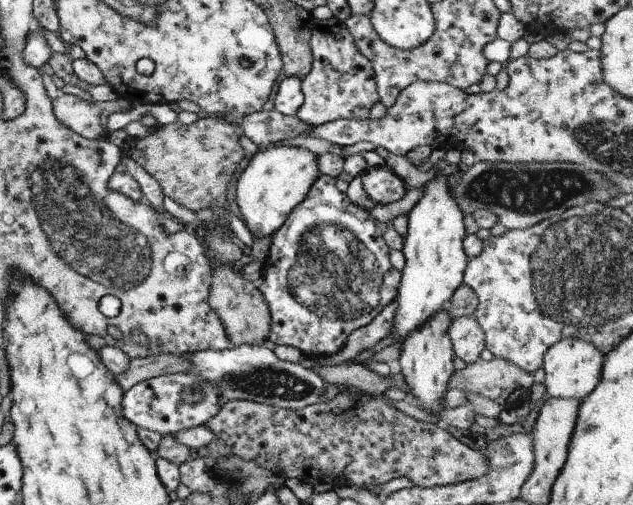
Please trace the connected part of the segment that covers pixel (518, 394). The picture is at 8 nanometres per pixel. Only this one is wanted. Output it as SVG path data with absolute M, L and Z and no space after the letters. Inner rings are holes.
M481 358L461 371L455 371L450 387L458 388L463 392L473 392L499 404L503 410L515 410L527 397L530 396L534 375L522 371L516 364L505 359L494 358L492 361L483 361Z

